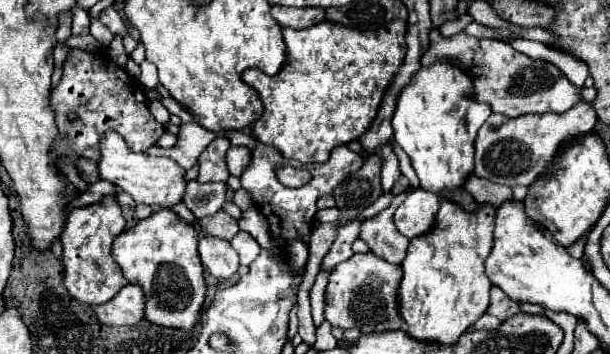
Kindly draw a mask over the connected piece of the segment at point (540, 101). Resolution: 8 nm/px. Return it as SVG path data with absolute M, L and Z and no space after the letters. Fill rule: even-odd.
M438 29L430 32L430 46L422 56L422 66L428 66L438 60L456 58L462 62L464 68L470 68L470 76L474 76L476 100L486 102L492 106L492 112L504 116L522 116L522 114L542 114L542 112L566 112L574 104L584 102L580 96L580 88L574 86L556 66L544 60L532 60L522 52L516 52L510 44L502 40L486 40L466 36L464 32L444 38Z

